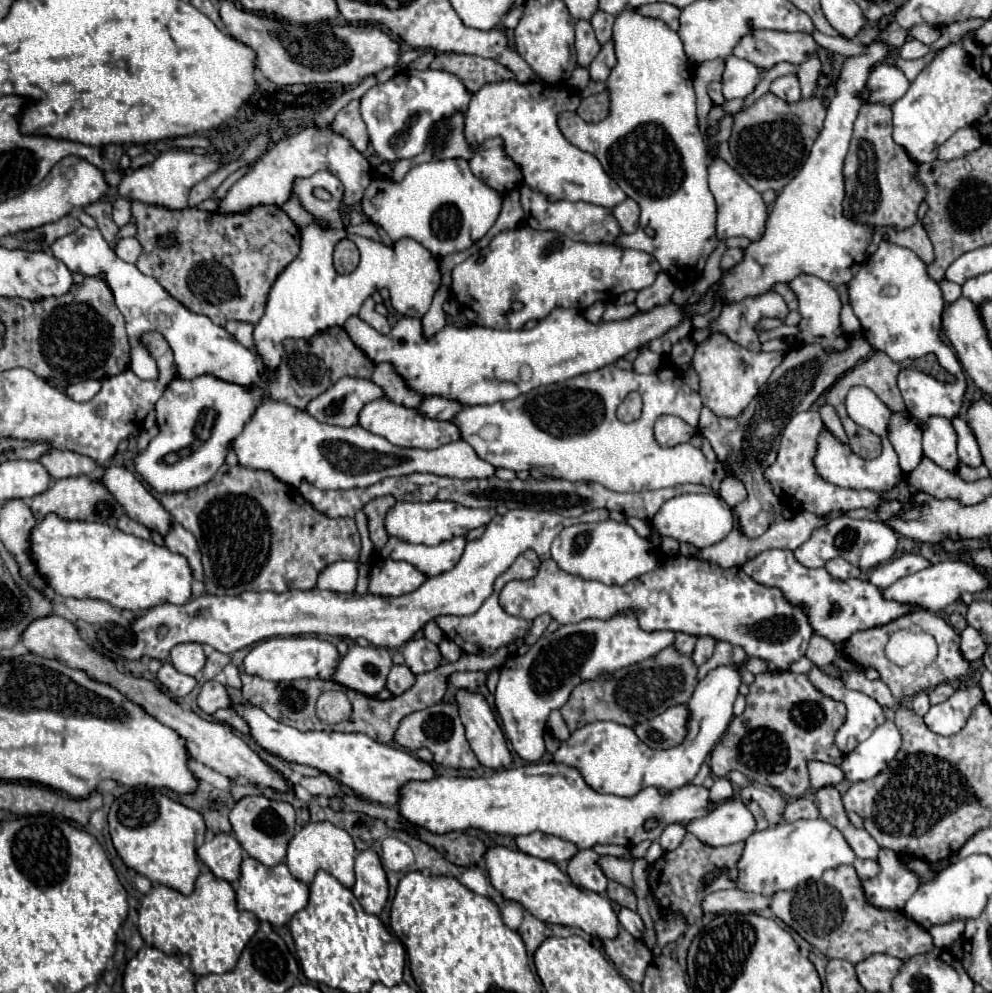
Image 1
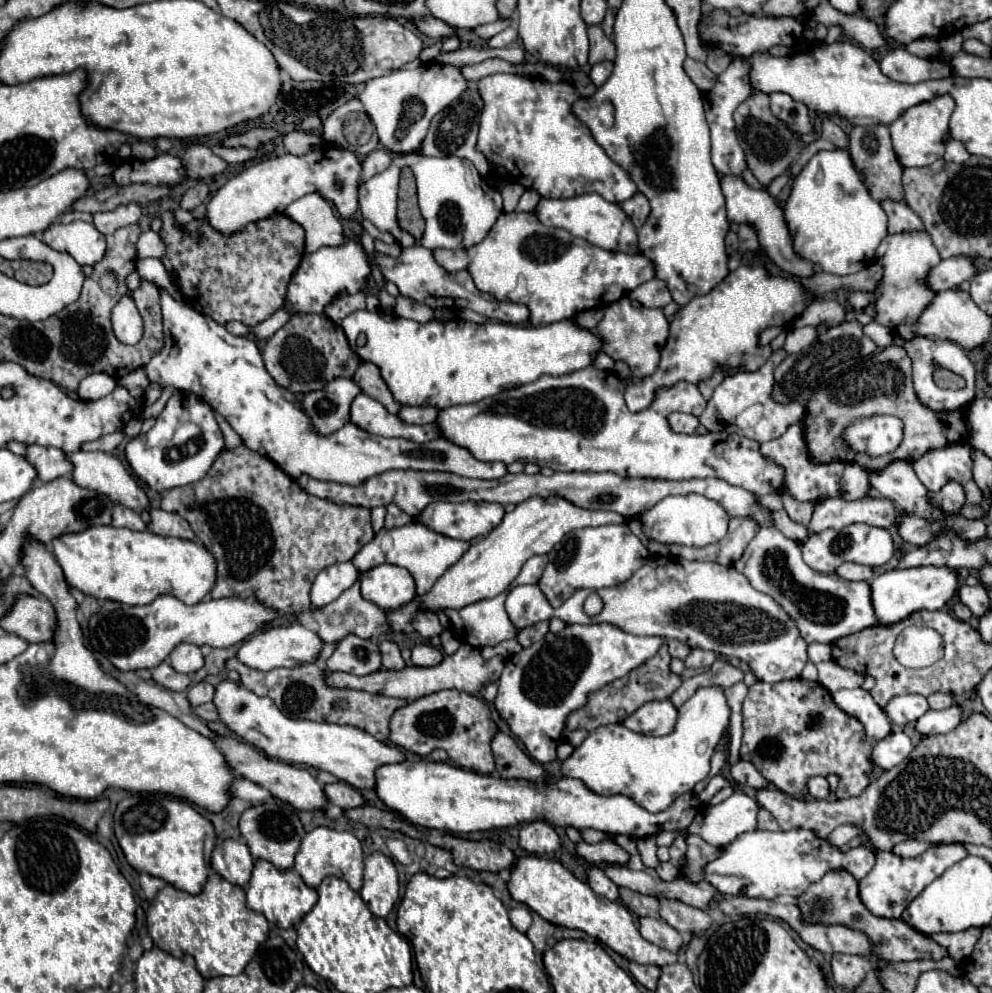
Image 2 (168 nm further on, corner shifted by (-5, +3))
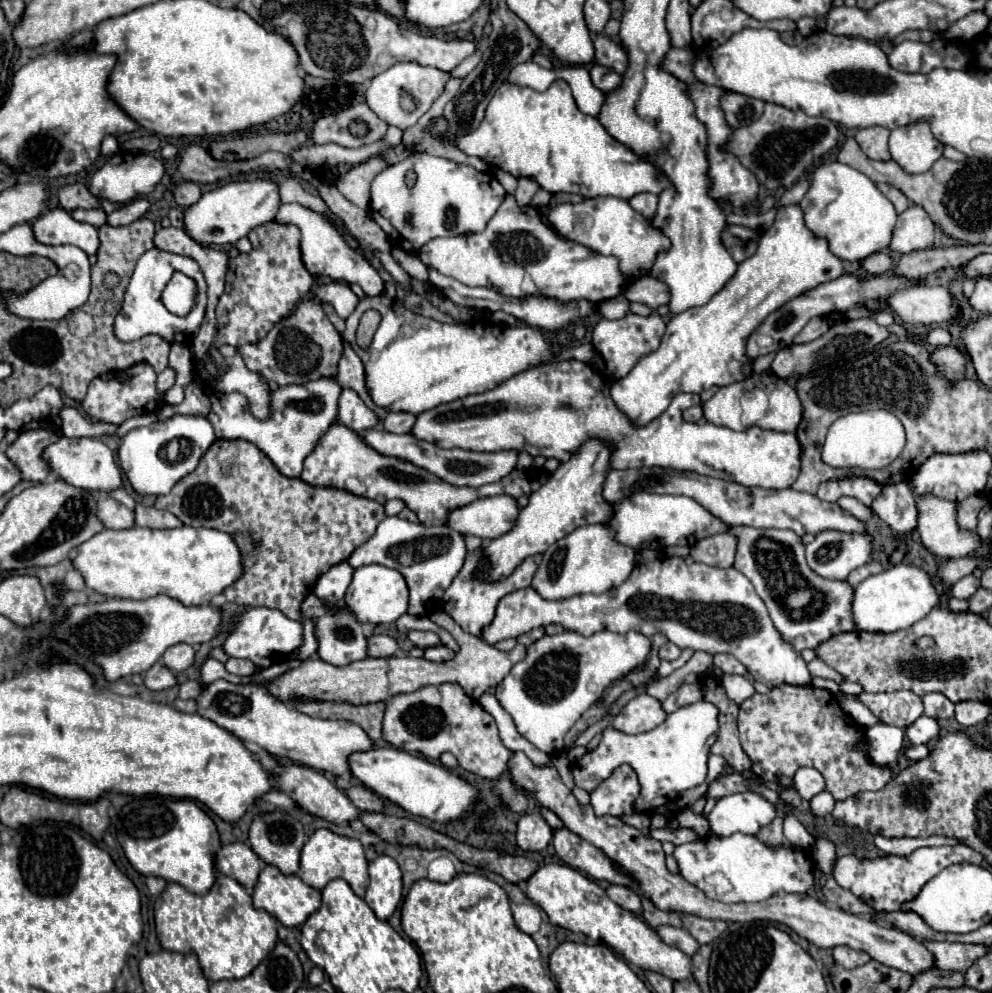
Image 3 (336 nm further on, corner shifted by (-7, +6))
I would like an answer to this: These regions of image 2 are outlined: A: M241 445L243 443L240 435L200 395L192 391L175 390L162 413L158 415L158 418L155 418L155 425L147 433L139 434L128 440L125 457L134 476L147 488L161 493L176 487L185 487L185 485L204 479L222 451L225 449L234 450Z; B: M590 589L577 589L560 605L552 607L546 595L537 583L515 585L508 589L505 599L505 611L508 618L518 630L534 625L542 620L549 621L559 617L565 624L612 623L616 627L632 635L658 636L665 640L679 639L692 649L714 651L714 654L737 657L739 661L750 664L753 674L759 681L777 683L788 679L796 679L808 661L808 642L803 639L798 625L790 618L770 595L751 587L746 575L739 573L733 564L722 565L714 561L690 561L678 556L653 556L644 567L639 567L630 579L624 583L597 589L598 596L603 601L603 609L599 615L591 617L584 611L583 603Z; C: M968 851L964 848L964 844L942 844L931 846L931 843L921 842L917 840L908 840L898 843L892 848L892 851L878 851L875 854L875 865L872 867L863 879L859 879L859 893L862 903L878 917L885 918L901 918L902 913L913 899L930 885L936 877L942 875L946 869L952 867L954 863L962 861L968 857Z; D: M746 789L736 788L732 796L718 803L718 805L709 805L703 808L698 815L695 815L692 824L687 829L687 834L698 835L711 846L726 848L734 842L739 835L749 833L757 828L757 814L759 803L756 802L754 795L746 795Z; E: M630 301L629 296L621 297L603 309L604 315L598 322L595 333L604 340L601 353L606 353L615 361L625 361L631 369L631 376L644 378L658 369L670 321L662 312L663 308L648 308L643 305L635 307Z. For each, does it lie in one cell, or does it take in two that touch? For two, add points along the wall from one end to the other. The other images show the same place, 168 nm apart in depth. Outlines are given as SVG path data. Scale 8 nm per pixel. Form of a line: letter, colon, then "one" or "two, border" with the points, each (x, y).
A: two, border (215, 412), (214, 416), (223, 434), (225, 448)
B: one
C: two, border (930, 846), (920, 854), (910, 857), (900, 856), (891, 851)
D: one
E: one

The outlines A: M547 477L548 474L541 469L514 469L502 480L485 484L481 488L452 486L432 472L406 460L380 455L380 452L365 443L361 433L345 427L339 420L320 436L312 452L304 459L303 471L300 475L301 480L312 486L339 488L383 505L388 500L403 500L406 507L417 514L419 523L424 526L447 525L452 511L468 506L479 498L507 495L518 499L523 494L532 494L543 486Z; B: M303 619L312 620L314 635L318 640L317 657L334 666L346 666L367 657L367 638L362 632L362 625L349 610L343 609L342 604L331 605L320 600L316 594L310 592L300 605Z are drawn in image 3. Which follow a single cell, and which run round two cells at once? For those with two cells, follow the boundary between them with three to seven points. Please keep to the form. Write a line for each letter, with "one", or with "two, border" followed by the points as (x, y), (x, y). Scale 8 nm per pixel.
A: one
B: one

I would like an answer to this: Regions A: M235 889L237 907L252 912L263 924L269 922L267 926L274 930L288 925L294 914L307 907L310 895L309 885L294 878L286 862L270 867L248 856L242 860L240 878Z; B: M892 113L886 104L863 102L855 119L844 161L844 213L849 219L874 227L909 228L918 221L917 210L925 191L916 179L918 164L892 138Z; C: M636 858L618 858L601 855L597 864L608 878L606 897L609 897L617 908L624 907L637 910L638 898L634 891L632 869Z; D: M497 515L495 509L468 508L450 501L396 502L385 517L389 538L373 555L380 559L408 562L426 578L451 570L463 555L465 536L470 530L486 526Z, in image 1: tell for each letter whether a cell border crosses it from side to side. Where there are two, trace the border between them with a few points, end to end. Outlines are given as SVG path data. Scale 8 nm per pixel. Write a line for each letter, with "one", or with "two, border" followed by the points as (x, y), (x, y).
A: one
B: one
C: two, border (608, 879), (614, 879), (633, 890)
D: two, border (389, 535), (396, 535), (405, 541), (425, 545), (434, 545), (456, 535), (464, 537)

